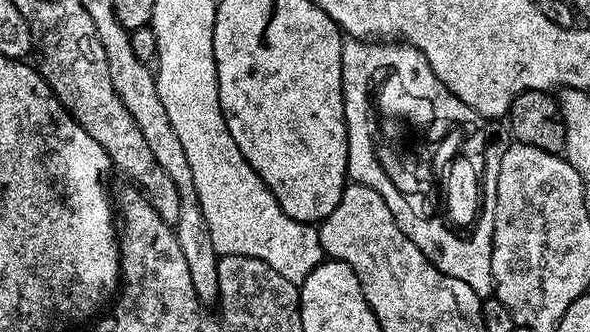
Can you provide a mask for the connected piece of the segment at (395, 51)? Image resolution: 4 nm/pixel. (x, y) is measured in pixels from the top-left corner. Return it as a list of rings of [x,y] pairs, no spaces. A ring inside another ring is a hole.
[[[371,42],[367,48],[342,48],[342,84],[343,84],[343,102],[346,111],[346,129],[348,130],[348,162],[347,173],[349,179],[355,184],[363,184],[372,190],[376,190],[376,194],[380,194],[380,198],[384,198],[384,202],[388,202],[388,210],[392,210],[392,214],[396,218],[396,222],[400,226],[400,230],[404,230],[406,237],[416,245],[422,253],[427,256],[431,264],[435,264],[440,271],[452,278],[460,278],[460,282],[464,282],[464,286],[472,286],[472,290],[480,298],[489,297],[494,291],[494,275],[492,274],[492,246],[494,245],[494,211],[496,210],[496,178],[500,174],[500,158],[504,158],[508,147],[508,132],[505,127],[502,128],[497,119],[487,118],[480,115],[476,110],[472,110],[472,106],[468,106],[464,102],[460,102],[460,98],[456,98],[456,94],[452,94],[448,90],[448,86],[444,86],[444,82],[440,82],[440,78],[436,78],[436,74],[432,70],[432,66],[424,58],[424,54],[413,46],[403,47],[398,42]],[[392,80],[400,80],[402,88],[408,90],[404,94],[402,100],[398,100],[398,104],[406,110],[406,124],[402,126],[402,134],[404,134],[404,142],[416,142],[416,140],[432,140],[436,128],[442,128],[450,138],[456,136],[456,128],[458,128],[458,118],[462,118],[462,124],[470,124],[470,128],[478,130],[484,138],[486,144],[492,144],[492,148],[488,150],[488,166],[486,166],[486,210],[482,216],[480,224],[466,224],[466,222],[458,222],[454,220],[452,212],[448,206],[440,208],[436,214],[424,214],[424,222],[418,222],[416,216],[412,214],[410,208],[406,208],[406,202],[402,200],[402,196],[392,188],[392,184],[386,180],[386,176],[382,176],[380,168],[378,168],[378,160],[372,156],[370,152],[370,110],[374,110],[374,92],[378,88],[384,88],[392,82]]]

